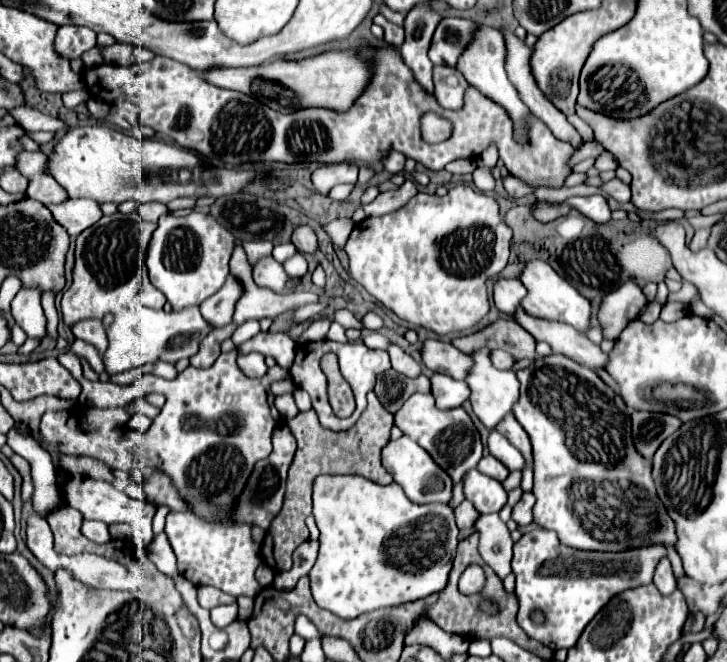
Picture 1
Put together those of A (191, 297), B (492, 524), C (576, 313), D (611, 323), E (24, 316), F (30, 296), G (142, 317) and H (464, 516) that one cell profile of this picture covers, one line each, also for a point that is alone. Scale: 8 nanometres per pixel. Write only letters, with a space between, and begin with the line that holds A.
A
B
C
D
E F
G
H

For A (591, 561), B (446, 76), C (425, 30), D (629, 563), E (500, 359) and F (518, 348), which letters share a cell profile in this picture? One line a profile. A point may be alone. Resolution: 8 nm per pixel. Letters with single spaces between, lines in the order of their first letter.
A D
B
C
E
F

